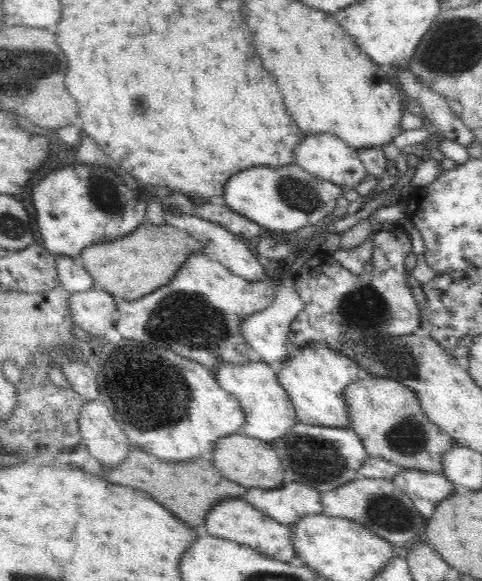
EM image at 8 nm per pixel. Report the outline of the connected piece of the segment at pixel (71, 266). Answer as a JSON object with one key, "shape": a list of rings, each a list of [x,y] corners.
{"shape":[[[55,255],[57,263],[57,272],[62,287],[70,293],[83,292],[93,288],[93,277],[83,266],[81,258]]]}

